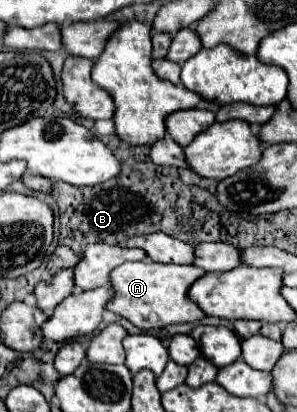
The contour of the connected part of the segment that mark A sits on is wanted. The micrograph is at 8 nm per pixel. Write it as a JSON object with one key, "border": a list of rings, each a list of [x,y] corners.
{"border":[[[154,261],[124,263],[110,273],[110,287],[114,291],[106,309],[128,319],[132,325],[148,331],[162,329],[172,323],[192,323],[204,317],[204,313],[188,299],[188,287],[200,279],[206,271],[194,265],[162,265]]]}

